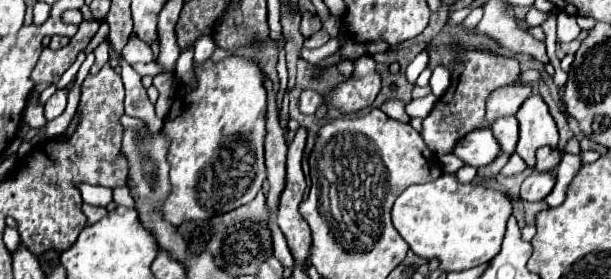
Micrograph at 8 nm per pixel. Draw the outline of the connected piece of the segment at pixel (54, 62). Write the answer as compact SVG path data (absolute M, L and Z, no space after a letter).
M82 20L78 32L70 38L70 42L60 48L60 50L52 50L50 46L44 46L42 54L40 54L40 60L38 64L34 66L34 72L32 72L32 82L34 86L38 84L56 84L60 80L60 76L70 68L70 64L76 60L78 52L84 50L90 42L90 38L96 34L98 30L98 22L96 20Z

